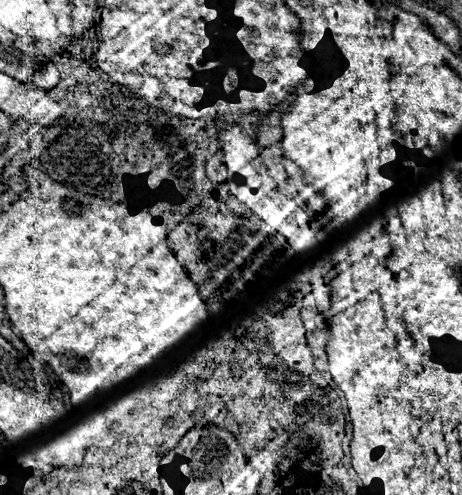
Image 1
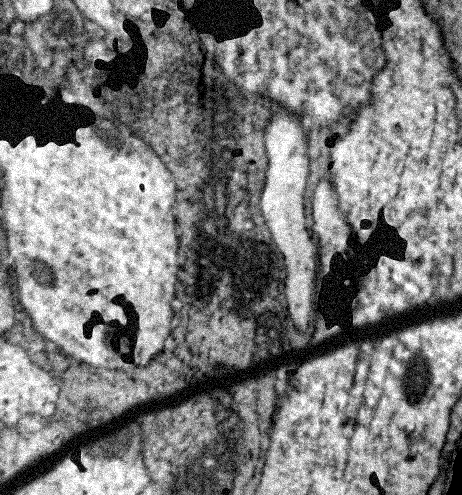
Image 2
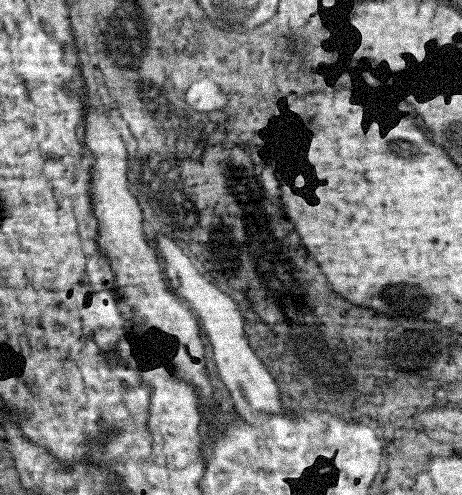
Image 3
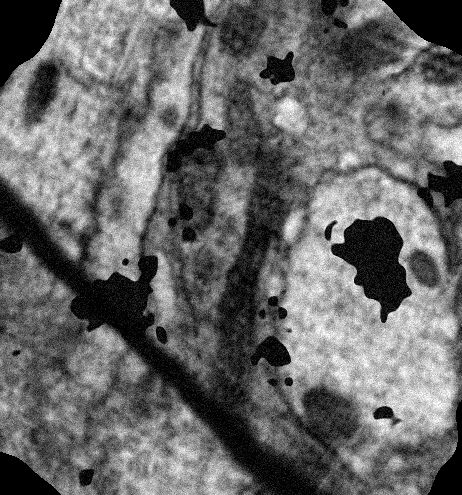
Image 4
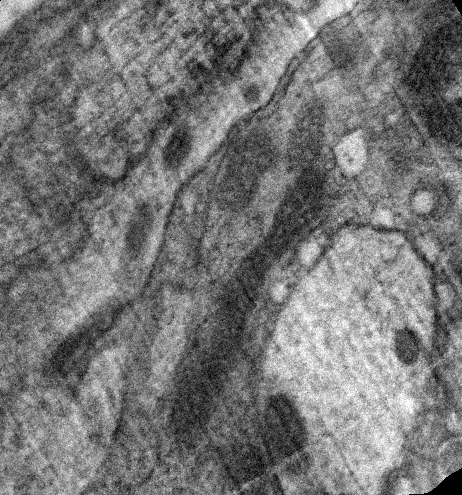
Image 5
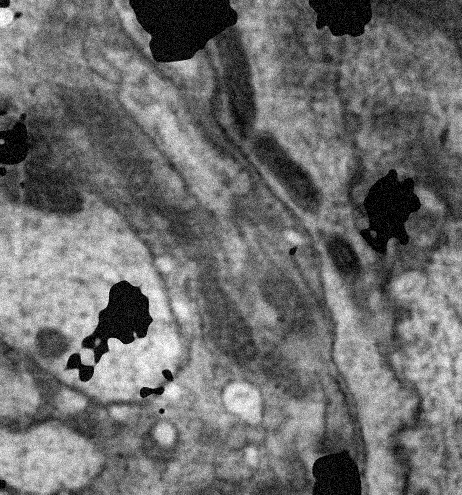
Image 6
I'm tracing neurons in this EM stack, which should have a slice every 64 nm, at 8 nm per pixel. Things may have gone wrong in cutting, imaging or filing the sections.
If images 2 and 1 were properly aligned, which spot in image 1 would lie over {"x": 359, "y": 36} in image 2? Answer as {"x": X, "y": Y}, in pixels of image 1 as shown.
{"x": 257, "y": 10}

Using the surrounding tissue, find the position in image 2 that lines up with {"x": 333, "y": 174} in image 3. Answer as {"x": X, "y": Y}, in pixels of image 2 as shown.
{"x": 115, "y": 283}

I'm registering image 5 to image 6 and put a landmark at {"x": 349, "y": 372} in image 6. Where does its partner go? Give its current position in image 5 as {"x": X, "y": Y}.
{"x": 271, "y": 81}

